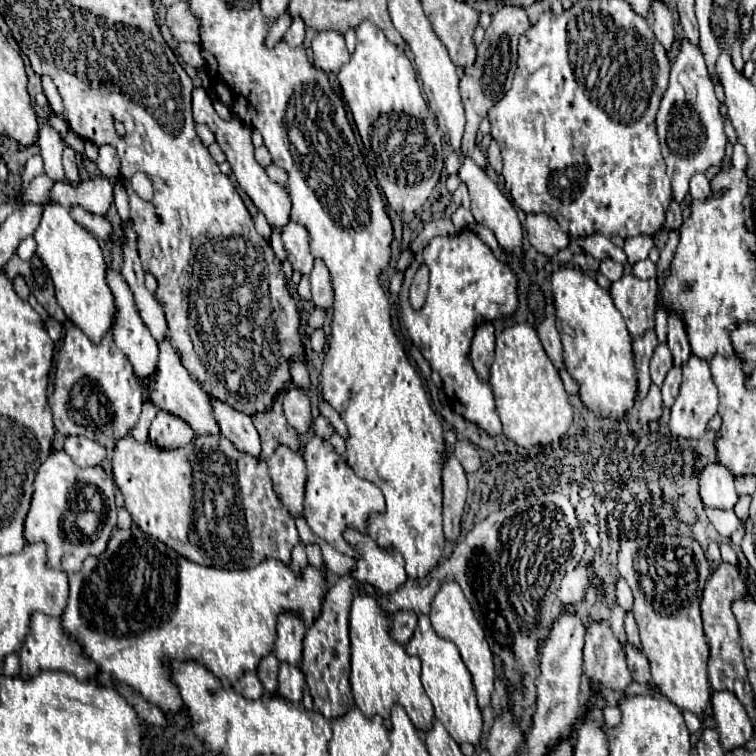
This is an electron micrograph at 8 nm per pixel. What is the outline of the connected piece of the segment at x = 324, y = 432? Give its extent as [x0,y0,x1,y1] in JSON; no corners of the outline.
[314,416,334,440]

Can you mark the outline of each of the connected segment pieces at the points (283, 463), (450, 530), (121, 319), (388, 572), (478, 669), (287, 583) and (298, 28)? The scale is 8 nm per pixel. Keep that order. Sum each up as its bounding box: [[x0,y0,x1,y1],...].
[[268,446,306,518],[442,450,466,542],[108,270,158,382],[344,530,406,594],[430,582,494,708],[62,526,326,712],[284,18,306,48]]

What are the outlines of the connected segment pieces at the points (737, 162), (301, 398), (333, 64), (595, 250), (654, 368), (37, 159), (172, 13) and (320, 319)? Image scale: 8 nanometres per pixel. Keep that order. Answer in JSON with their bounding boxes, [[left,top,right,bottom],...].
[[732,142,748,170],[284,388,312,434],[312,32,350,74],[580,234,626,264],[650,344,672,386],[22,156,42,188],[166,2,200,42],[306,308,328,336]]

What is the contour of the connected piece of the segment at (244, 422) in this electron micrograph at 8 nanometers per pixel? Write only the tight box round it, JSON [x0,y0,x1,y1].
[210,398,262,458]

